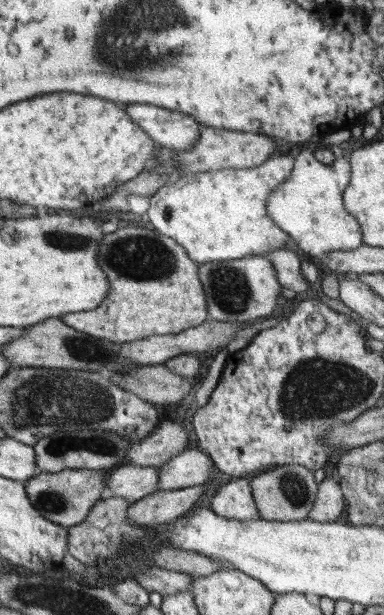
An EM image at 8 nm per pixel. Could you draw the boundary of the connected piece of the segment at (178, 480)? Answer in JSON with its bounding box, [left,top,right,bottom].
[158,451,216,491]

